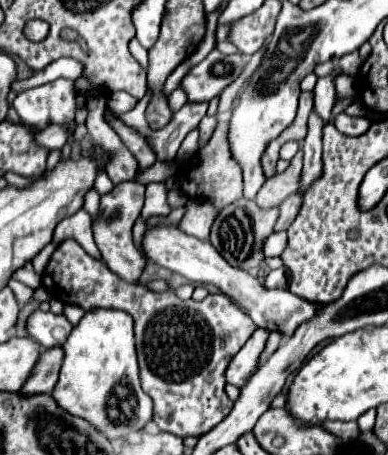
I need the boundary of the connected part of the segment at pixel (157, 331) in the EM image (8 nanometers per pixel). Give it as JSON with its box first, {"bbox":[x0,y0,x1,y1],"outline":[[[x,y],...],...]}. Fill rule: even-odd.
{"bbox":[43,239,257,437],"outline":[[[65,239],[51,255],[43,287],[51,297],[83,309],[123,309],[135,319],[135,341],[143,391],[153,399],[153,421],[161,431],[177,437],[203,437],[231,411],[233,401],[225,395],[223,367],[257,329],[231,299],[221,293],[203,301],[181,301],[173,291],[155,293],[123,281],[101,261],[85,253],[75,239]]]}

